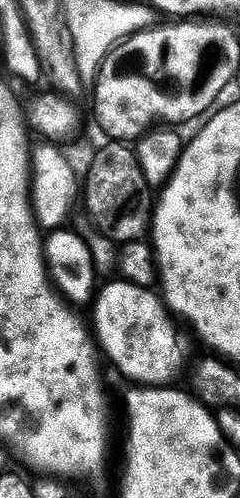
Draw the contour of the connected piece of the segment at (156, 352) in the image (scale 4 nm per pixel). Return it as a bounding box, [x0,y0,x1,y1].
[93,282,187,388]

